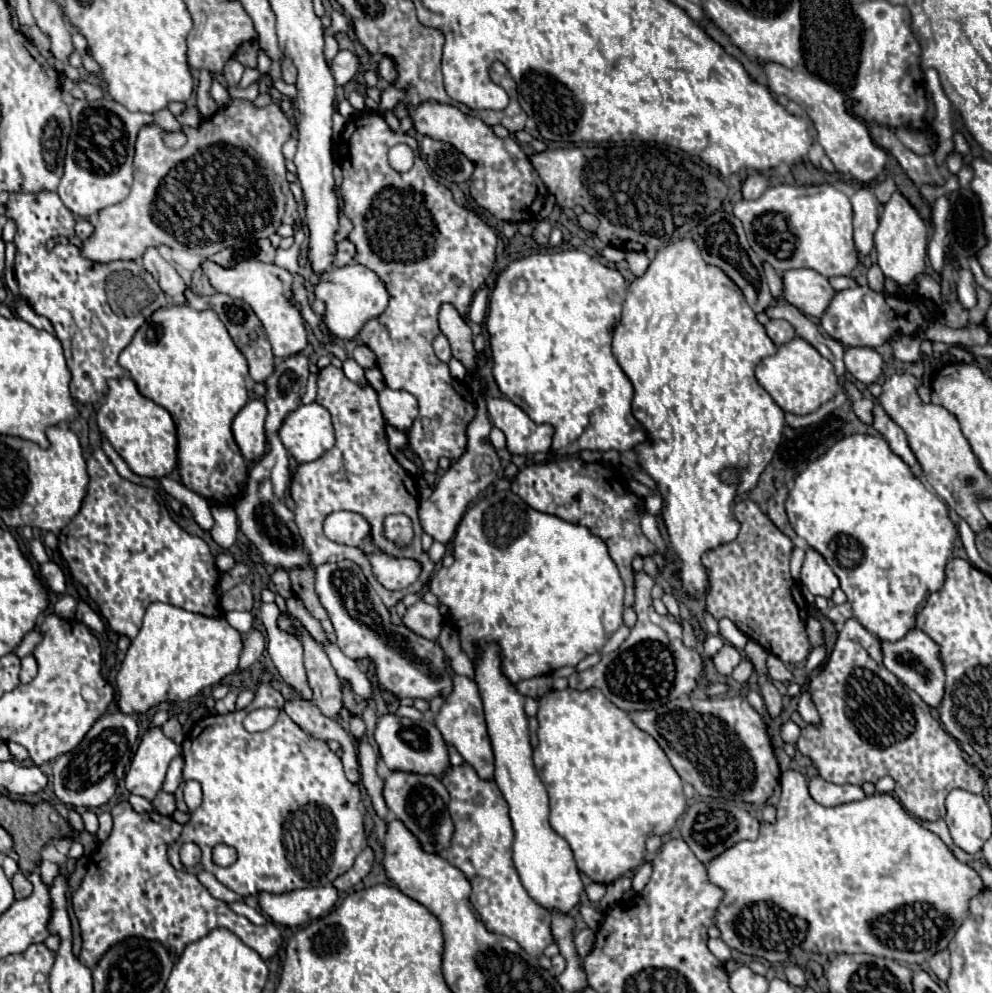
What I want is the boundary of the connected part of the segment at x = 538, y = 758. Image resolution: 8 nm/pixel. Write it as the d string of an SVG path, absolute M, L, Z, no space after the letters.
M598 688L552 690L538 702L540 726L538 746L534 748L534 766L548 791L550 826L570 844L582 874L592 882L610 884L644 862L644 844L648 836L664 836L676 826L676 820L686 808L682 780L656 740L642 732L630 716L616 708Z

